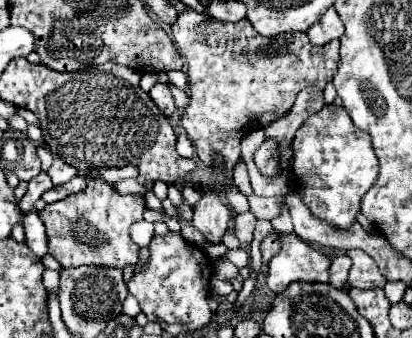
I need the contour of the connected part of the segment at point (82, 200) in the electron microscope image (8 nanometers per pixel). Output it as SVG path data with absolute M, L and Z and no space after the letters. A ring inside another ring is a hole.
M87 179L85 191L47 205L43 211L39 211L39 217L47 229L49 255L59 261L61 269L81 265L125 269L139 263L139 245L133 243L129 227L137 221L143 221L143 211L145 199L141 195L121 195L105 181Z

